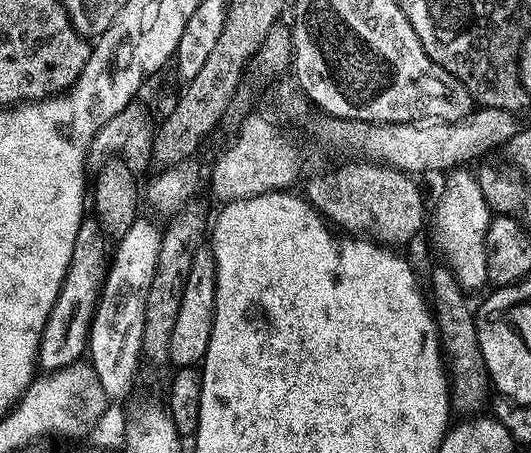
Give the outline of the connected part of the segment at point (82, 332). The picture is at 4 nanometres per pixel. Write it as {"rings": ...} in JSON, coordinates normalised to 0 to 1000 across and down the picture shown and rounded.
{"rings":[[[162,479],[151,490],[121,629],[83,720],[83,742],[75,748],[72,801],[85,821],[96,823],[119,810],[130,810],[160,781],[168,764],[168,731],[196,647],[196,627],[202,620],[207,587],[203,532],[207,532],[207,519],[186,481]]]}

